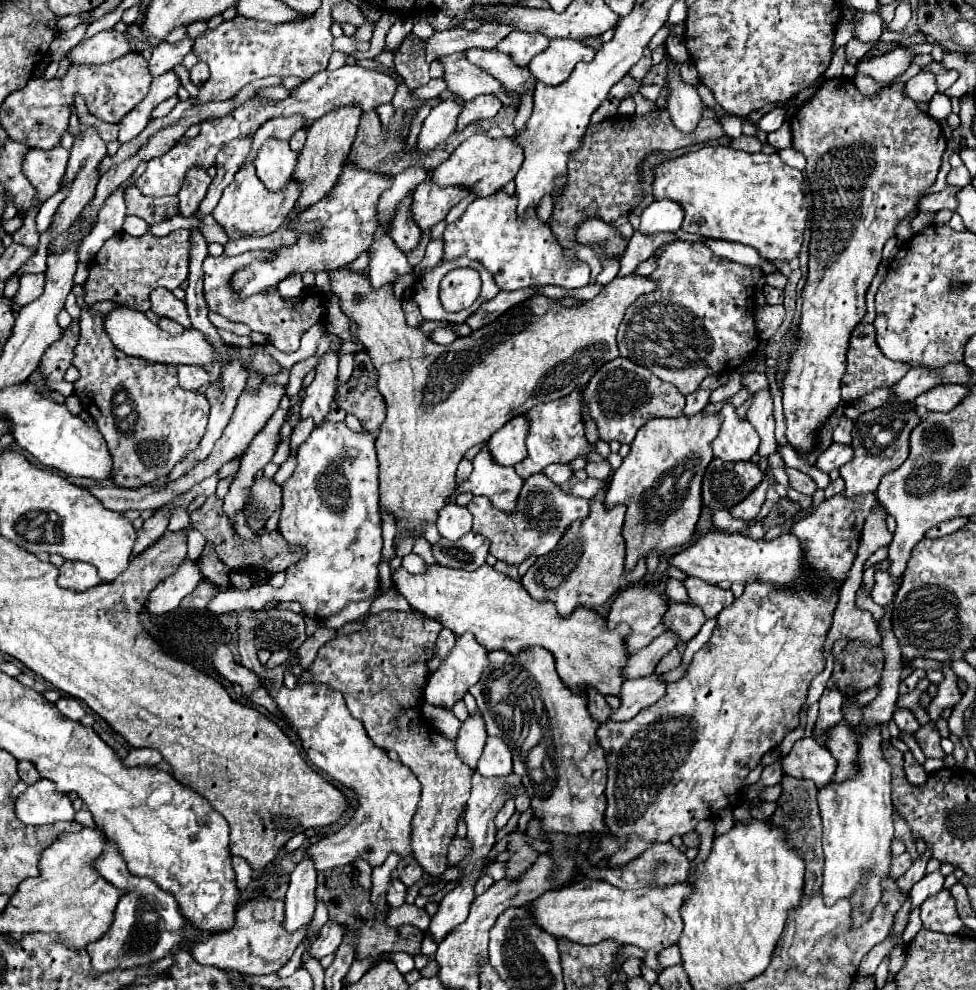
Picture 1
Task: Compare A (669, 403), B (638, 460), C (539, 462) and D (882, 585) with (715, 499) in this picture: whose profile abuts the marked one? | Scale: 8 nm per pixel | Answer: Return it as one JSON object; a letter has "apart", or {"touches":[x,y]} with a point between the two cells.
{"A":"apart","B":{"touches":[701,481]},"C":"apart","D":"apart"}

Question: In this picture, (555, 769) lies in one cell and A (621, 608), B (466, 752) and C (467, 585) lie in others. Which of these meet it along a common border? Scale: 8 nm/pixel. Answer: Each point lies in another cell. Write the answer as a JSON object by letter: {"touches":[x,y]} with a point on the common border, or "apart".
{"A":"apart","B":{"touches":[484,722]},"C":{"touches":[554,663]}}

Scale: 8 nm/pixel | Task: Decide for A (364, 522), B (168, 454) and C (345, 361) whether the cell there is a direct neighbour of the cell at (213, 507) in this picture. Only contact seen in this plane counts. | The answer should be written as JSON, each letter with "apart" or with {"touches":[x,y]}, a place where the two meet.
{"A":{"touches":[292,548]},"B":"apart","C":"apart"}

